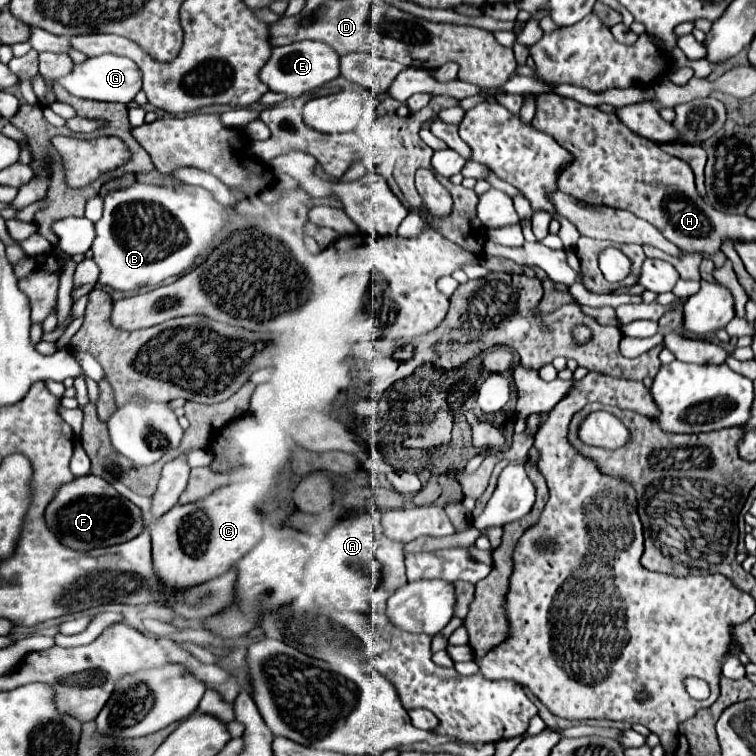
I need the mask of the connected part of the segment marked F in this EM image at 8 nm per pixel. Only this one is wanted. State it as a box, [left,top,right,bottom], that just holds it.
[44,475,142,551]

